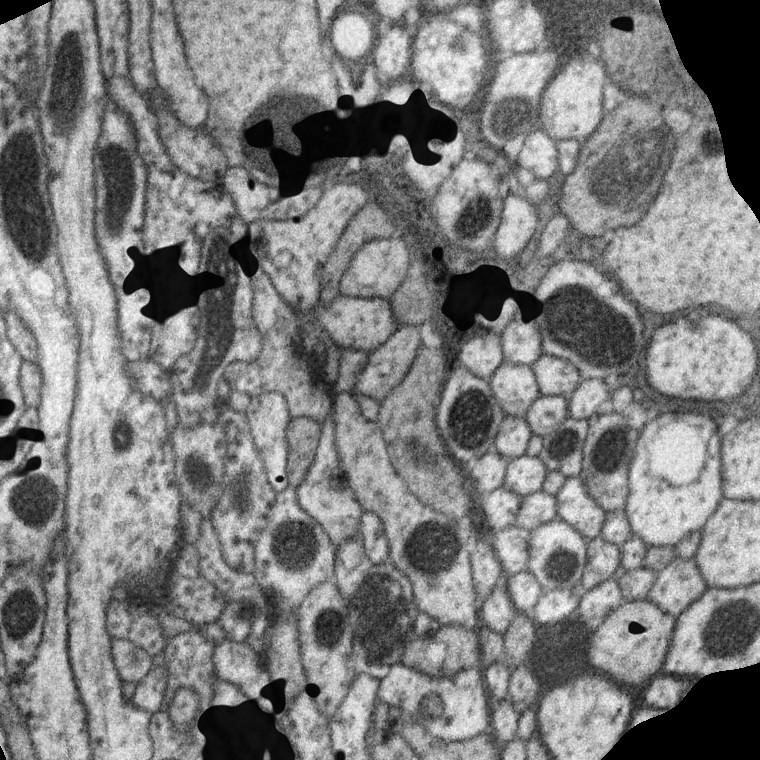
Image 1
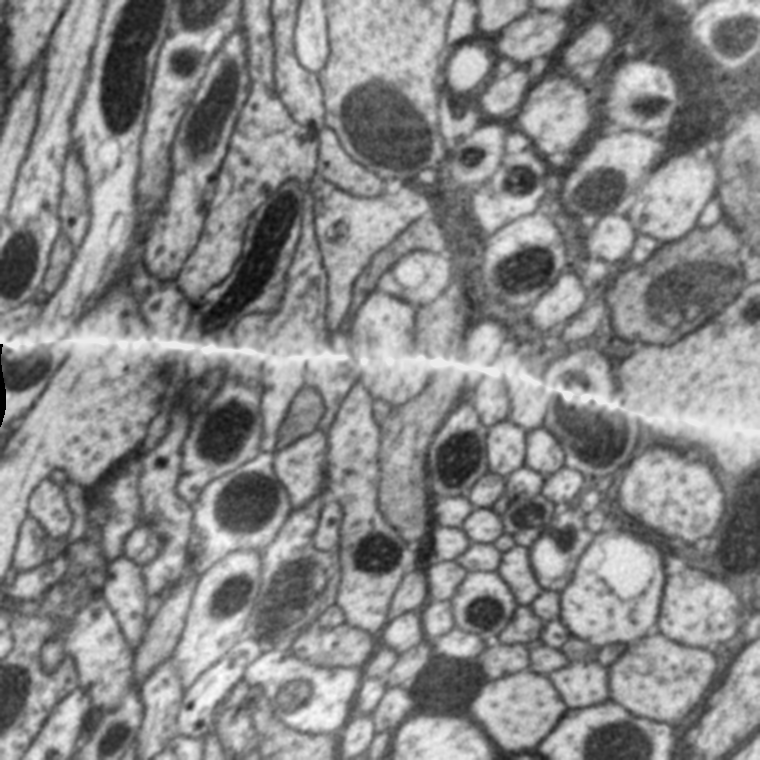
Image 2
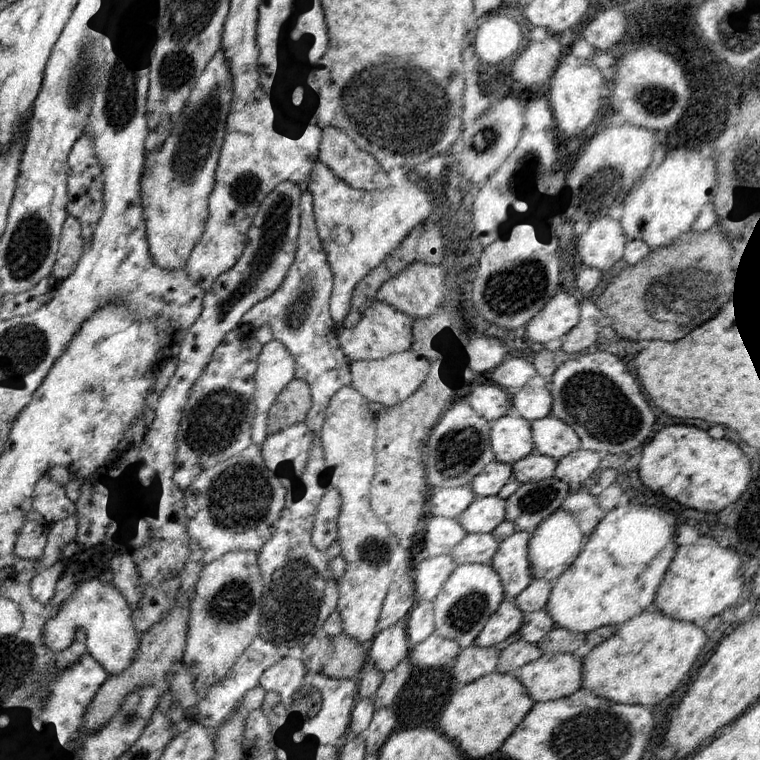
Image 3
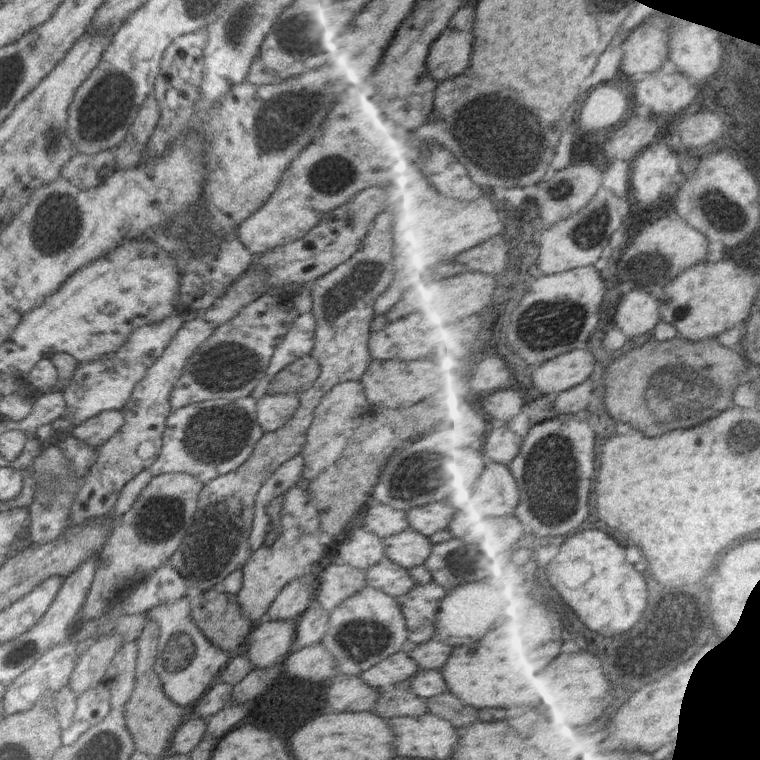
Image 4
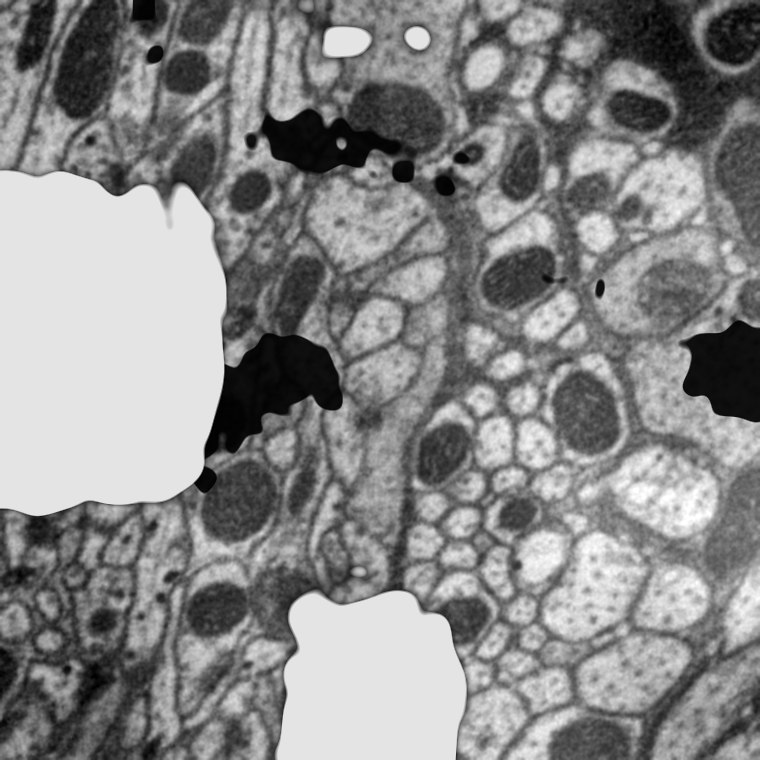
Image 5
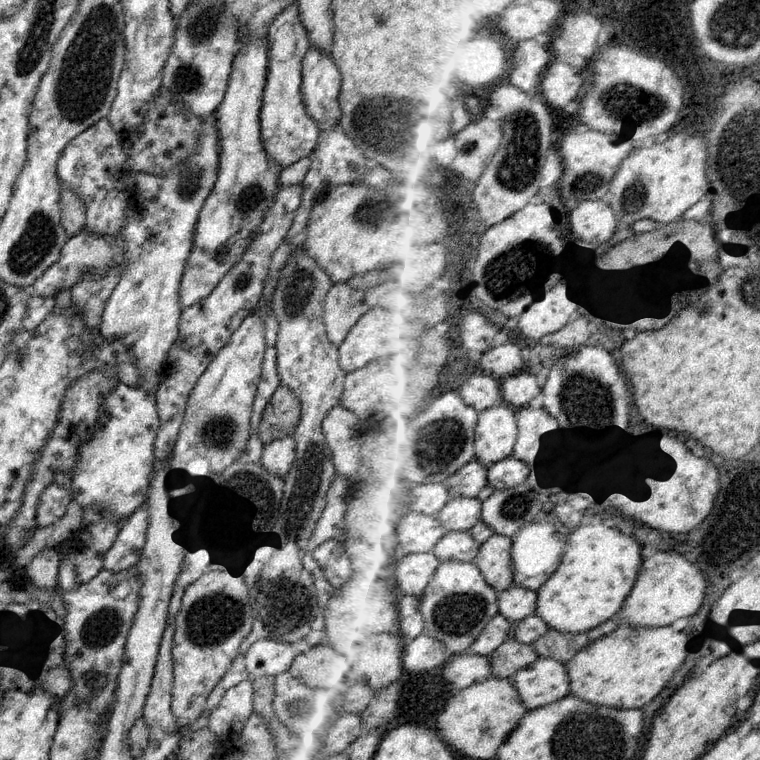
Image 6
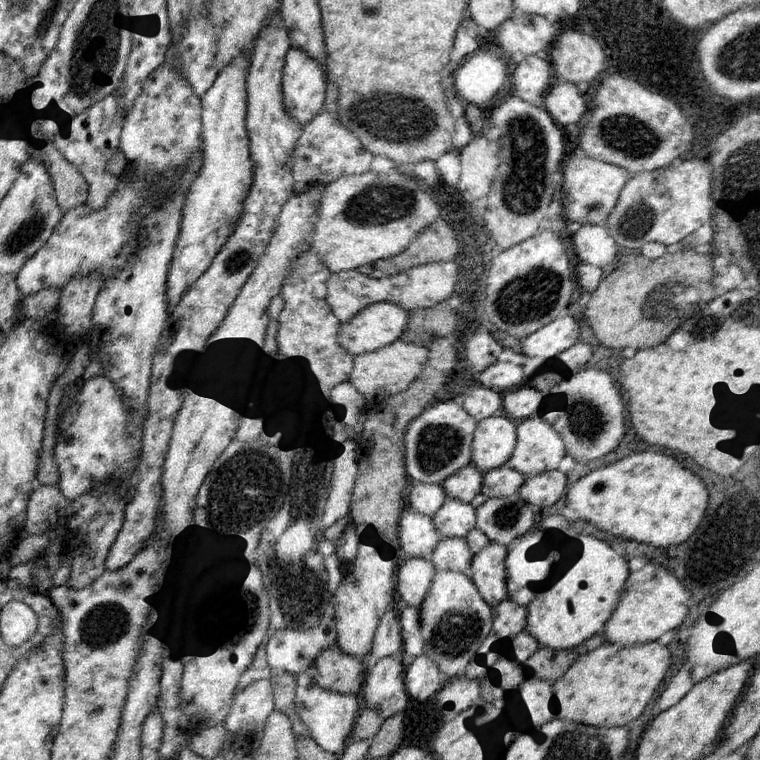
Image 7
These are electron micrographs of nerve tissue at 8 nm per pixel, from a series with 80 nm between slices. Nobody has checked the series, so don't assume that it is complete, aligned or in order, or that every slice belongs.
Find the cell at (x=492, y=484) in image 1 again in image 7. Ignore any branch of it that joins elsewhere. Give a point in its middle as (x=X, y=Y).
(x=425, y=499)

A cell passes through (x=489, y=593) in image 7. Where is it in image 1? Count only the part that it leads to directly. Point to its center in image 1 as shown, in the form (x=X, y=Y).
(x=575, y=505)

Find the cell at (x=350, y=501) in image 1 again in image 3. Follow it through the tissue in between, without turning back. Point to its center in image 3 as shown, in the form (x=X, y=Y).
(x=285, y=452)

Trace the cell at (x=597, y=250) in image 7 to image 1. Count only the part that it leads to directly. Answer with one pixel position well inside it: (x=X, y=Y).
(x=539, y=153)

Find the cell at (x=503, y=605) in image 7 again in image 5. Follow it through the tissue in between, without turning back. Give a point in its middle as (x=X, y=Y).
(x=523, y=610)

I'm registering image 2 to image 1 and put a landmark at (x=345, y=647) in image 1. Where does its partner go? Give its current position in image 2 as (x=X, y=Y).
(x=240, y=613)

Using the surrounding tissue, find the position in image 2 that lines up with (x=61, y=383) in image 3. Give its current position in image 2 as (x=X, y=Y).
(x=66, y=395)

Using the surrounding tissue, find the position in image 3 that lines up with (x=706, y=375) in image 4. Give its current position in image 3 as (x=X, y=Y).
(x=695, y=270)

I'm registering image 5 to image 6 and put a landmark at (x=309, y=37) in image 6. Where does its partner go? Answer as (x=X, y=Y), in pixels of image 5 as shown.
(x=311, y=29)

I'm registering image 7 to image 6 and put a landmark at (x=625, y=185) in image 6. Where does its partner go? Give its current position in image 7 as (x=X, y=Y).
(x=631, y=213)

